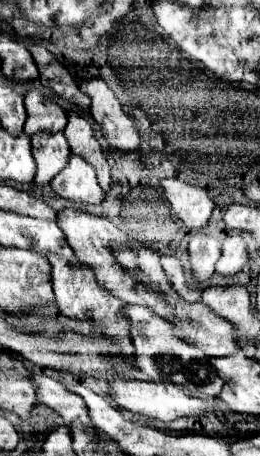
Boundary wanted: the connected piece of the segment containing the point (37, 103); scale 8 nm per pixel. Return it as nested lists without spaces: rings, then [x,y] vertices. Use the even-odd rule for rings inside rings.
[[[37,90],[27,92],[25,110],[27,110],[27,120],[25,120],[23,132],[27,136],[43,132],[43,130],[45,132],[61,132],[67,124],[65,110],[59,104],[55,104],[53,100],[47,100]]]

